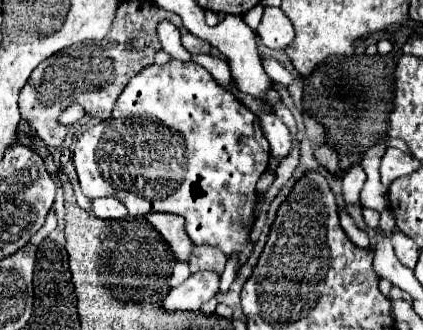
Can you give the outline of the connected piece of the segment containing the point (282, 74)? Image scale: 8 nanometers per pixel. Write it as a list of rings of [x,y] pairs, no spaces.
[[[265,59],[263,65],[265,65],[267,75],[269,75],[273,81],[279,81],[279,83],[283,83],[283,85],[295,83],[296,77],[293,77],[285,67],[281,67],[275,59]]]

